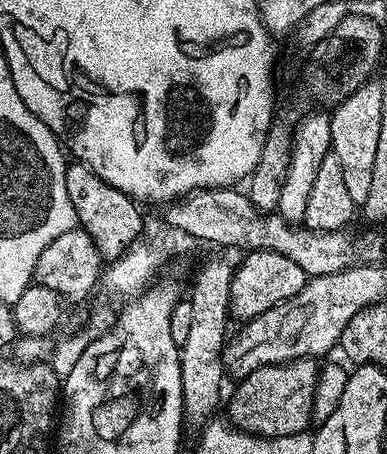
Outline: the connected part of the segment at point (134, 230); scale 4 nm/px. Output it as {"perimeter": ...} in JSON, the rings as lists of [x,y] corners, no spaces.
{"perimeter":[[[69,163],[65,166],[65,175],[67,195],[71,199],[71,207],[75,207],[77,212],[77,225],[85,229],[91,239],[95,239],[95,245],[106,262],[113,263],[117,258],[124,257],[142,236],[141,228],[145,225],[141,218],[142,206],[123,191],[111,187],[111,183],[103,183],[103,179],[99,179],[91,167]]]}

